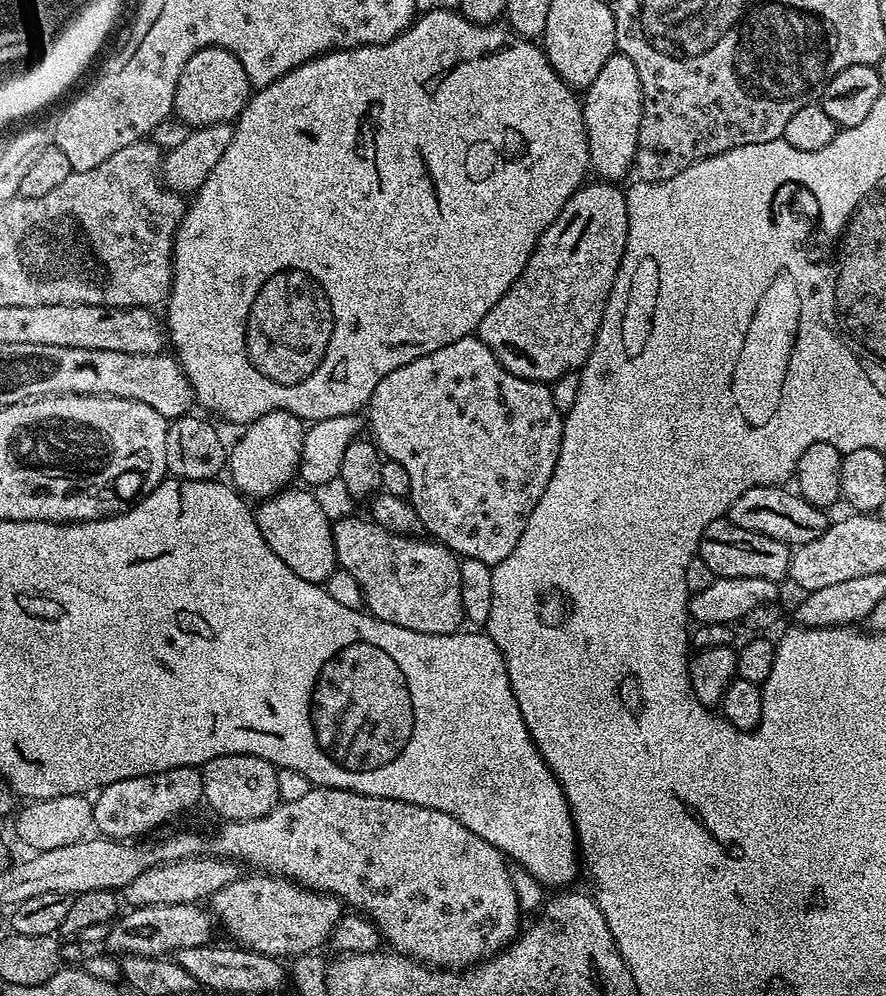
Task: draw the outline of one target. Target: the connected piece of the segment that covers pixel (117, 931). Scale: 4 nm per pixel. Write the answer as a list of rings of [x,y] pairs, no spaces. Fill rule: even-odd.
[[[200,904],[142,906],[126,912],[111,925],[106,941],[107,951],[112,954],[119,954],[121,957],[167,957],[186,946],[202,946],[213,939],[212,924],[214,928],[214,917],[207,907]]]

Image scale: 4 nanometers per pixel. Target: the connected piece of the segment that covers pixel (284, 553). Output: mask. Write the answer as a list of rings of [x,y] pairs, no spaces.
[[[289,486],[282,492],[275,492],[255,505],[258,530],[262,538],[266,538],[266,546],[270,546],[270,550],[274,550],[274,554],[278,554],[278,558],[298,574],[298,578],[323,585],[338,567],[332,537],[333,521],[328,520],[315,491],[304,486],[296,487]]]

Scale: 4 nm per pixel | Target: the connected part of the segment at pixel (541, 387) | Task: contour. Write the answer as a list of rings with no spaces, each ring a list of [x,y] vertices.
[[[479,335],[463,336],[458,342],[450,342],[450,346],[442,346],[422,358],[414,358],[414,362],[406,362],[406,366],[398,366],[398,370],[390,370],[378,386],[374,386],[374,394],[366,405],[366,424],[372,433],[371,439],[387,459],[398,462],[410,477],[411,499],[414,510],[420,519],[420,527],[435,543],[444,544],[457,557],[465,560],[477,560],[496,565],[502,562],[518,546],[518,538],[522,538],[522,530],[526,530],[526,522],[530,522],[530,514],[534,514],[534,506],[538,506],[538,498],[546,494],[546,486],[550,486],[550,478],[554,474],[554,466],[558,462],[558,454],[562,446],[564,433],[564,416],[554,406],[554,394],[547,383],[539,380],[527,380],[510,374],[494,358],[490,346],[481,342]]]

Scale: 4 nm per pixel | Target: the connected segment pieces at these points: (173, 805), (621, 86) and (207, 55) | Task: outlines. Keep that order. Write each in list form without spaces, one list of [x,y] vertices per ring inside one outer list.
[[[175,768],[149,776],[126,778],[99,789],[92,806],[92,823],[101,837],[110,840],[131,841],[142,838],[146,832],[163,826],[167,820],[188,812],[204,795],[200,768]]]
[[[614,54],[606,58],[606,66],[598,70],[598,78],[590,82],[583,93],[582,107],[584,109],[584,125],[588,139],[588,162],[593,173],[597,172],[599,179],[604,182],[620,182],[636,163],[636,143],[642,118],[642,86],[638,82],[638,69],[630,58]]]
[[[203,48],[198,50],[182,66],[182,74],[174,90],[172,107],[175,115],[188,125],[189,129],[226,124],[235,121],[240,111],[248,105],[254,89],[248,80],[246,70],[238,58],[225,48]]]

